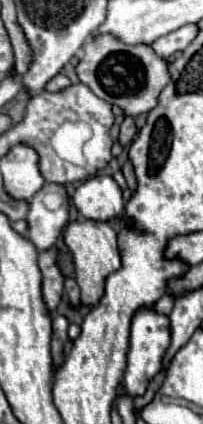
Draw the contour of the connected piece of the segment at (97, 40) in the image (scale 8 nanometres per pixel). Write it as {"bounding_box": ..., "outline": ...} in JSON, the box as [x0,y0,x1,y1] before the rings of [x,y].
{"bounding_box":[76,35,168,117],"outline":[[[92,35],[84,43],[84,57],[76,67],[76,73],[84,85],[88,85],[100,99],[110,105],[118,105],[124,115],[136,117],[156,107],[156,95],[168,83],[168,61],[160,59],[150,45],[128,47],[112,35]]]}

